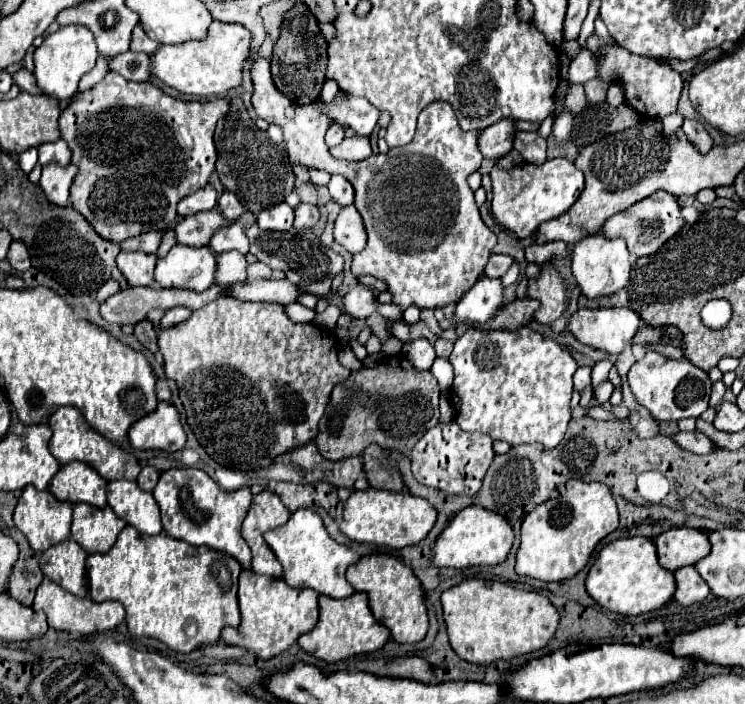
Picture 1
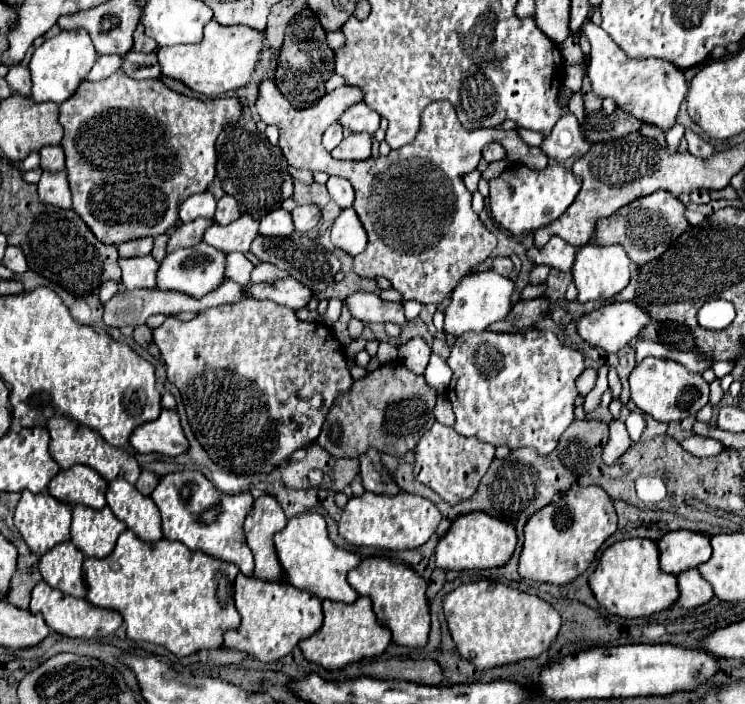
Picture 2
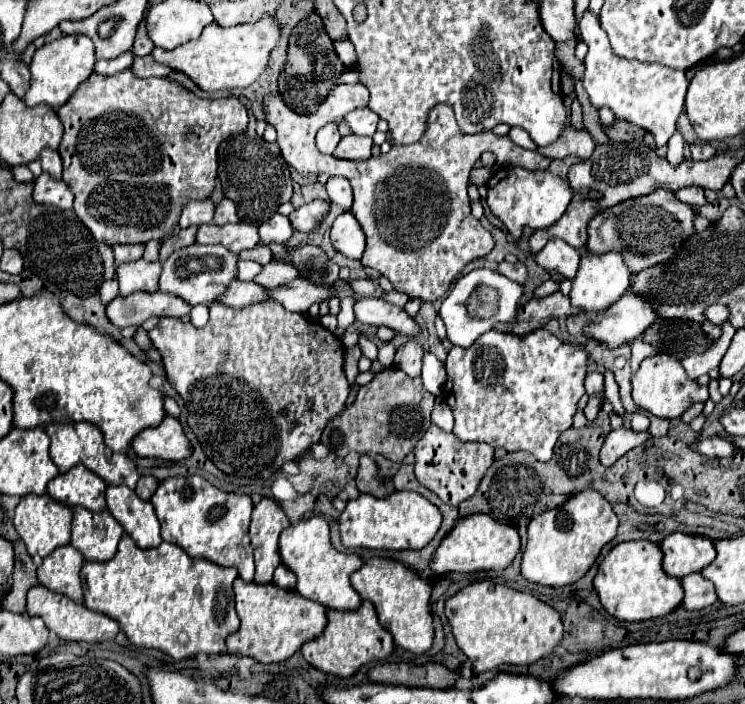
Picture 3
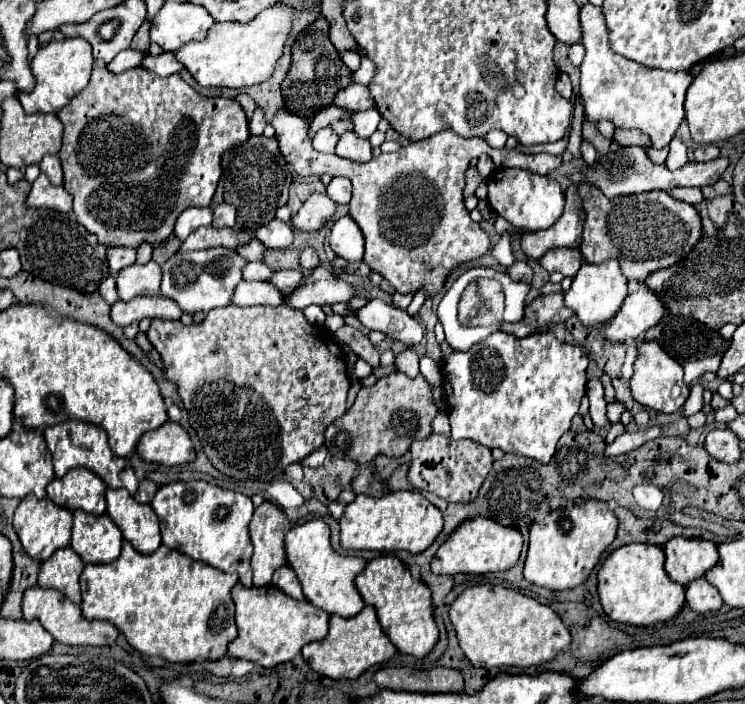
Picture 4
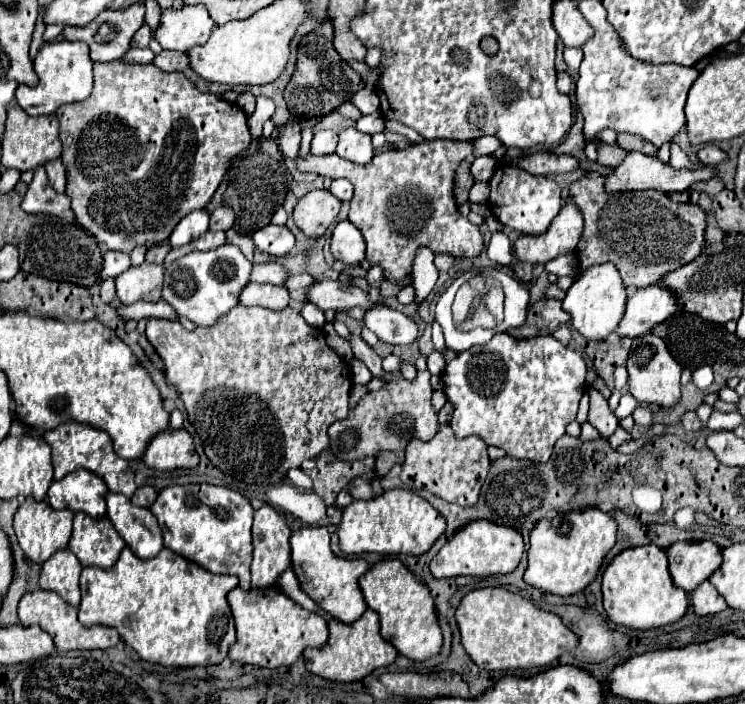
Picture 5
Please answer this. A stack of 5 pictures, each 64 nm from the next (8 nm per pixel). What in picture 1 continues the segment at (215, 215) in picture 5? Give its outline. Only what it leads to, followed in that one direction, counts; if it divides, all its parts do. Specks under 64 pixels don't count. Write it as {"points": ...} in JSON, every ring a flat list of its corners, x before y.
{"points":[[228,190,220,196,220,200,218,200,218,210,220,210,220,214,222,214,226,220,236,220,236,218,244,212,242,204,238,202,238,198,236,198,232,192,228,192]]}

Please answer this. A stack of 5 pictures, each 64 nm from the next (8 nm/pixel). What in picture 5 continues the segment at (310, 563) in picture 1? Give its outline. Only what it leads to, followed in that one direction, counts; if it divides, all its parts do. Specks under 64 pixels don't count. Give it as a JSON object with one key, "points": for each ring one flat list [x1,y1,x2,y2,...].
{"points":[[322,526,296,530,290,536,290,546,292,546,292,570,296,572,300,588,332,618,344,624,354,624,356,618,360,618,368,608,358,586,360,576,368,572,368,562,362,558,346,560,334,556,334,552,330,550,330,534]]}

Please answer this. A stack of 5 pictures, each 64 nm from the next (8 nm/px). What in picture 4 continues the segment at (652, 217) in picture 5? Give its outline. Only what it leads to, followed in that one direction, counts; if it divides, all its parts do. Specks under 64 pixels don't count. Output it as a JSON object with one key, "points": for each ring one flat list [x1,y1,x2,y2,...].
{"points":[[580,184,578,194,586,212,582,234,582,258,588,264,600,264,604,260,618,260,626,280,644,280,656,272,656,268,668,268,684,260,688,252,702,238,702,220,694,206,674,200,662,190,650,190,634,196,606,198,594,184]]}

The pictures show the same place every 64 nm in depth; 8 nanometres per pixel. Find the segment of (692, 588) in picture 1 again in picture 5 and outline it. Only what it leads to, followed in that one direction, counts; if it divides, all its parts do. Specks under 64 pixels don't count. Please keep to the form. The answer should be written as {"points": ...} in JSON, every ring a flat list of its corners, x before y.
{"points":[[706,580,702,582,694,592,692,592,692,608,696,614,700,616,710,616,710,614,718,614,722,610,728,608,726,600,716,592,716,588]]}

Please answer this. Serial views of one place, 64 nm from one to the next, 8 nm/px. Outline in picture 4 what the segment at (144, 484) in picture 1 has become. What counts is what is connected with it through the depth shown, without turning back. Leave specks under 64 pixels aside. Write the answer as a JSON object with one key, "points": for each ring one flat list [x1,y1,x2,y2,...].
{"points":[[142,480,140,486,138,486,138,490,136,490,136,494,134,494,134,498,138,502,142,502,142,504,150,504,152,498,154,498,154,494,156,494,156,490,158,490,158,486,154,482]]}

